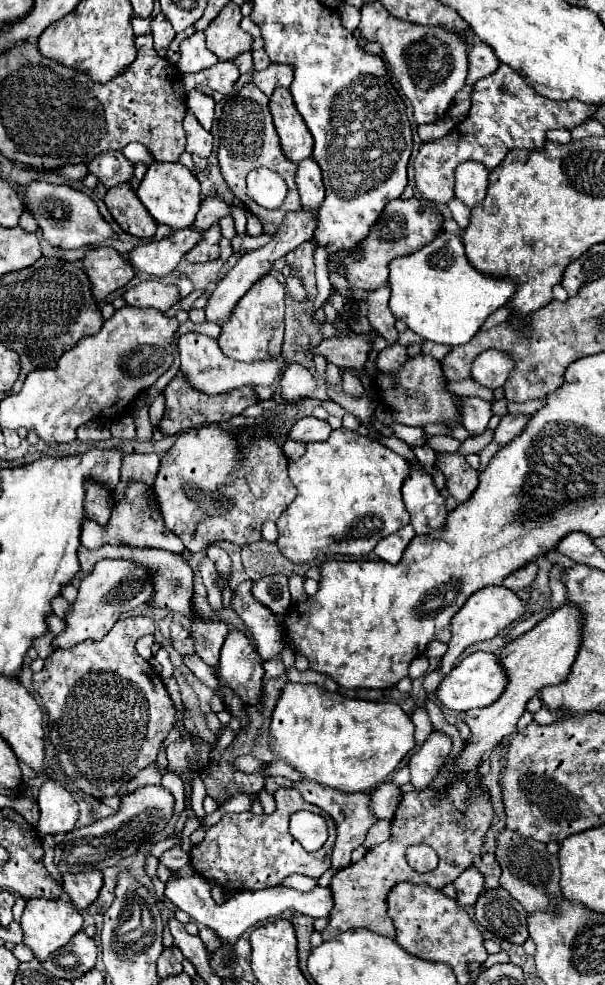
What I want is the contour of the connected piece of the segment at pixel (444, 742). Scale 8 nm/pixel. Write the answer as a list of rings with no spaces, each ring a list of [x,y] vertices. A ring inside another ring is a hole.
[[[437,730],[431,732],[431,736],[423,742],[423,746],[409,760],[411,784],[417,790],[425,790],[443,768],[449,752],[451,752],[451,738]]]

